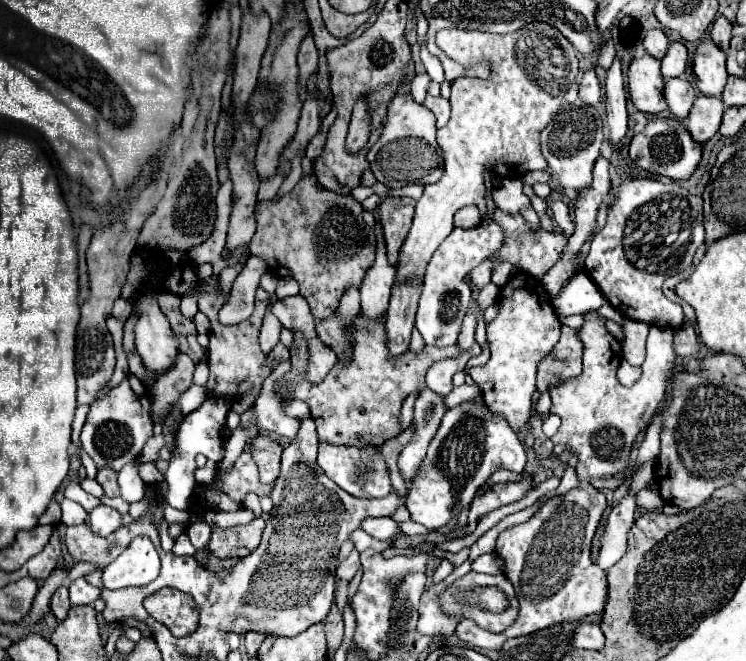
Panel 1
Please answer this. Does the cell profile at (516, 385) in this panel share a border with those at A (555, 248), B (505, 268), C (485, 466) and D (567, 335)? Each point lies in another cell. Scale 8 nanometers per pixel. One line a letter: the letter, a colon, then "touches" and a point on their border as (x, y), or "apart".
A: touches (531, 275)
B: touches (508, 281)
C: touches (500, 415)
D: touches (555, 344)

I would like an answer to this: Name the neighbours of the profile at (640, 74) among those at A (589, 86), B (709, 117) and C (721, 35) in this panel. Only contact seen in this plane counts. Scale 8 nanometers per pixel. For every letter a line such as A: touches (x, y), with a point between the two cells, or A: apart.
A: apart
B: apart
C: apart

